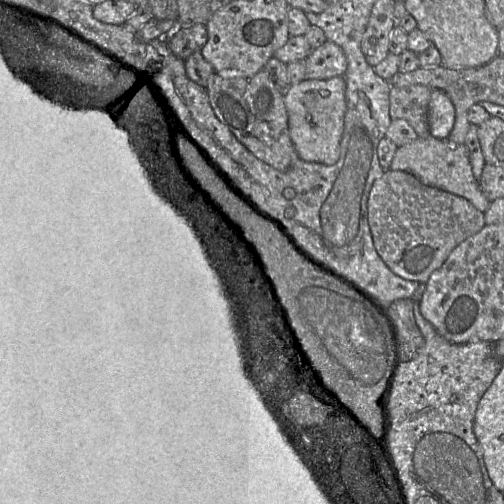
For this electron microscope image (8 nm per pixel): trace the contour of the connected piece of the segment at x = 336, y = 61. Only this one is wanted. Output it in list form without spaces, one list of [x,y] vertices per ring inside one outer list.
[[[329,40],[312,50],[305,61],[306,79],[323,80],[344,76],[347,69],[347,58],[343,49]]]

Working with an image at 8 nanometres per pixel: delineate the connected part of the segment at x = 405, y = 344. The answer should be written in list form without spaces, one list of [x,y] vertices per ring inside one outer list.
[[[412,298],[395,300],[388,313],[396,330],[401,362],[411,360],[424,344],[423,335],[414,319]]]

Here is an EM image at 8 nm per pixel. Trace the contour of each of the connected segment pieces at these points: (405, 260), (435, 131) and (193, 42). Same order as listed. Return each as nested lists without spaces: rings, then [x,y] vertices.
[[[385,170],[369,192],[367,214],[373,245],[387,267],[403,279],[425,284],[452,250],[465,239],[478,233],[486,224],[484,213],[467,199],[447,191],[422,184],[414,175],[401,170]]]
[[[433,89],[429,102],[428,121],[430,134],[448,139],[455,123],[455,107],[450,97],[440,89]]]
[[[205,24],[191,26],[177,26],[166,37],[172,52],[180,59],[186,60],[192,53],[201,51],[208,40],[208,31]]]

